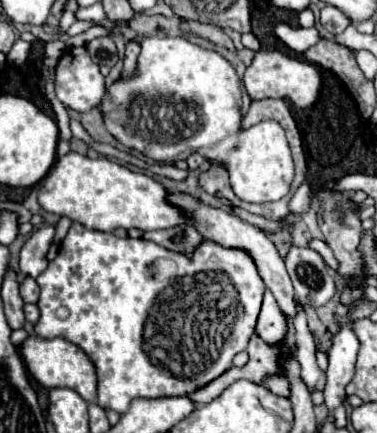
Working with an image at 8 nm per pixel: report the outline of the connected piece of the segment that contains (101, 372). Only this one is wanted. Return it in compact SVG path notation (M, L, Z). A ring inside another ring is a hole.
M79 222L71 224L61 242L59 256L49 262L43 274L39 274L37 284L41 286L37 302L41 318L35 324L37 336L65 338L83 348L97 366L97 404L103 410L115 410L117 414L125 414L133 398L191 396L195 390L227 372L233 356L247 348L247 342L255 332L265 292L255 262L251 262L249 254L243 254L243 250L231 250L211 240L203 240L203 246L199 246L189 260L155 242L143 238L117 238L111 232L87 230ZM143 338L203 338L203 348L199 346L197 350L191 350L187 370L173 374L165 366L155 366L151 362L143 352Z

